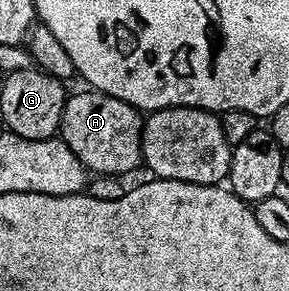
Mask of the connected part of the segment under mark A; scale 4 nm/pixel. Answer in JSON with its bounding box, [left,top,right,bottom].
[60,92,143,173]

